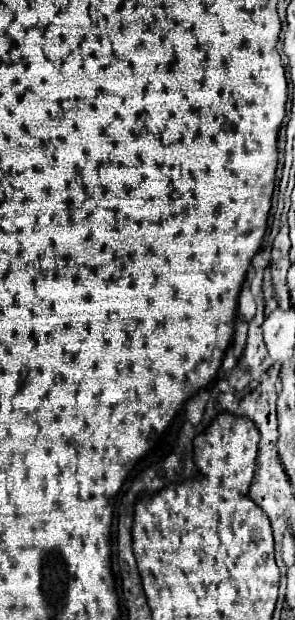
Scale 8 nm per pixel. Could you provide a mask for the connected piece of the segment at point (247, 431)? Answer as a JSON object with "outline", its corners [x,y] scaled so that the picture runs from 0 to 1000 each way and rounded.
{"outline":[[[746,665],[719,684],[658,706],[658,745],[685,765],[705,771],[766,781],[820,797],[841,797],[861,752],[868,752],[868,729],[875,729],[881,700],[875,690],[847,674],[793,671],[780,665]]]}

